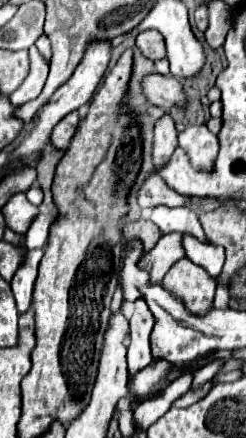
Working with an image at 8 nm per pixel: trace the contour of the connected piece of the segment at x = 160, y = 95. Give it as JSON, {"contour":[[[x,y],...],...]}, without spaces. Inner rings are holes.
{"contour":[[[160,73],[144,75],[142,93],[148,103],[162,109],[170,109],[172,105],[184,105],[186,101],[180,81],[174,77],[164,77]]]}

